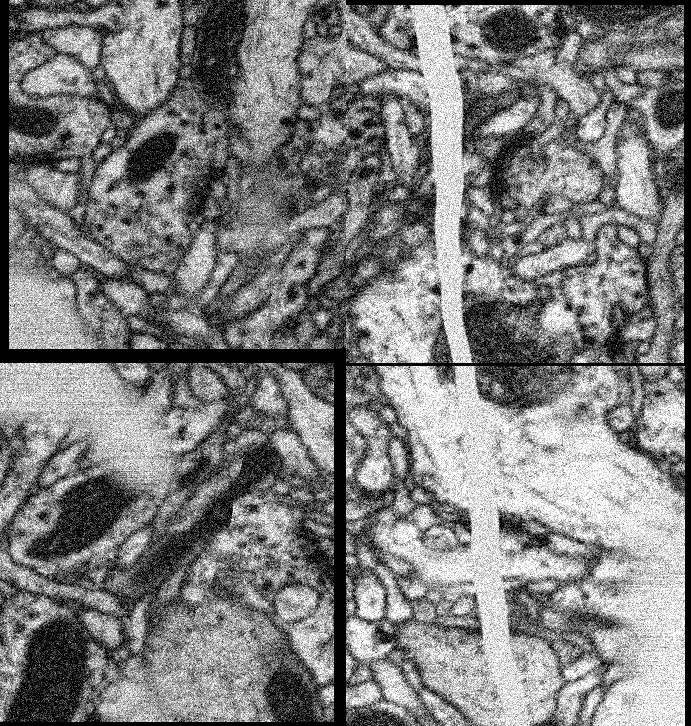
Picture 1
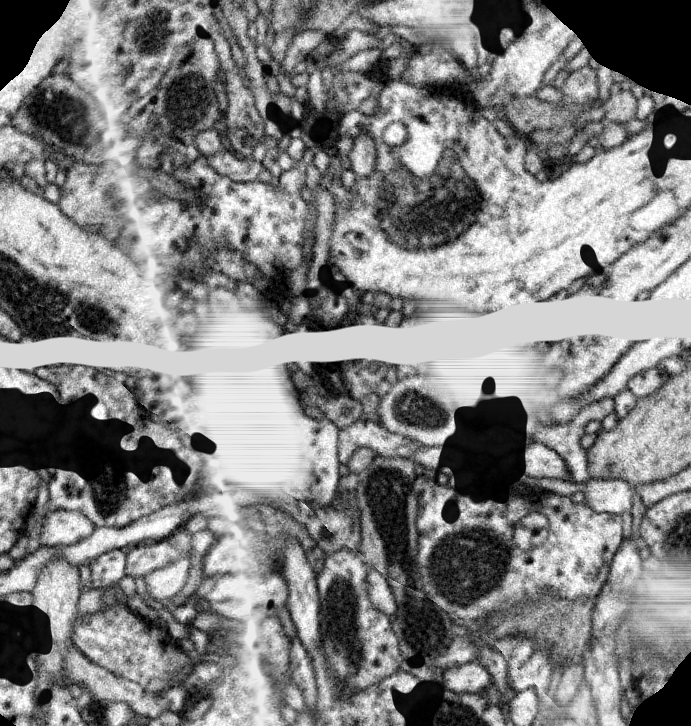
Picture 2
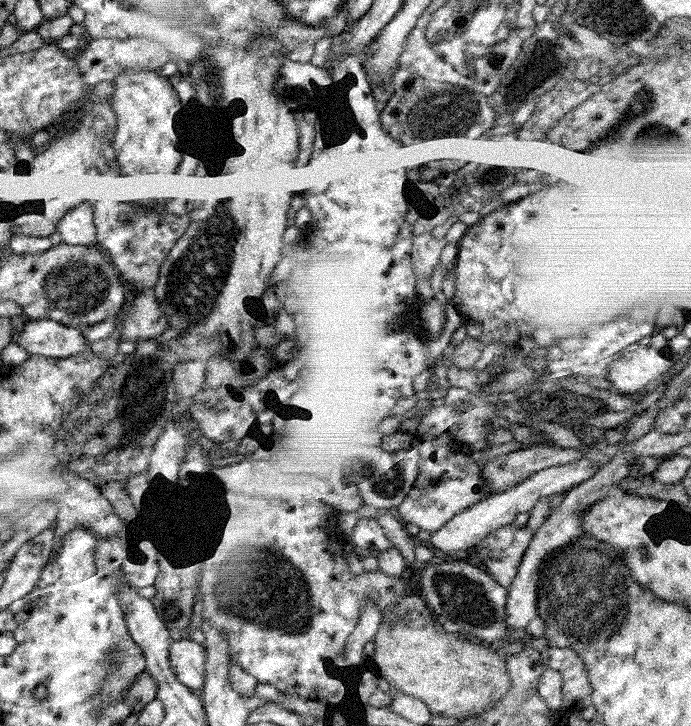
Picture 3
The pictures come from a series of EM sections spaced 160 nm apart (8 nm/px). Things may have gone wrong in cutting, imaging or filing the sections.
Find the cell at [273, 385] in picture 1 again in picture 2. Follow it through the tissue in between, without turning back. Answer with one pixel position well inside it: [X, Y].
[365, 434]

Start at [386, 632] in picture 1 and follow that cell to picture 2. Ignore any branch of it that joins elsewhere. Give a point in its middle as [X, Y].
[614, 496]

